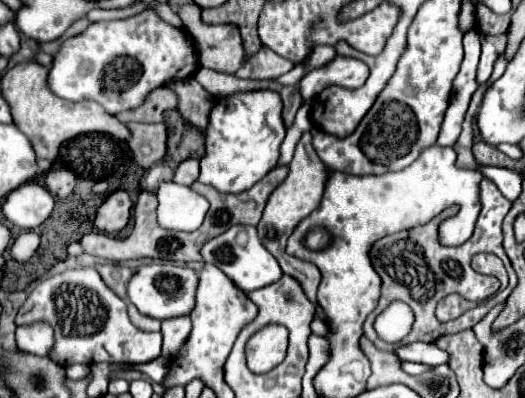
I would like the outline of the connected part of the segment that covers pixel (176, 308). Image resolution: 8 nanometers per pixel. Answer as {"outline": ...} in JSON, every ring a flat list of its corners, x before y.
{"outline":[[140,265,128,283,128,299,142,315,154,319,170,319,180,315,190,315,194,309,194,295,196,295,198,275,190,267,180,265]]}

